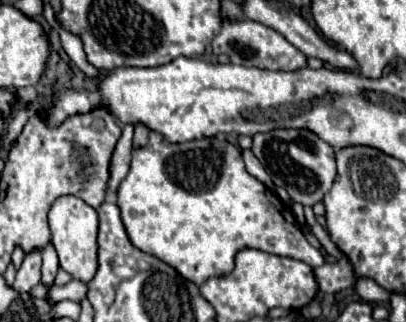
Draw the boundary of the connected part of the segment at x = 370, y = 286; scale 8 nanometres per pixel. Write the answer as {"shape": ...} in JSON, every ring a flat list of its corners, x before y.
{"shape":[[361,278,355,286,357,294,365,300,365,302,373,302,373,304,383,304,389,300,387,296,387,290,381,288,375,280,369,280,369,278]]}

